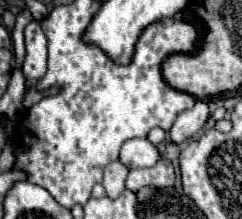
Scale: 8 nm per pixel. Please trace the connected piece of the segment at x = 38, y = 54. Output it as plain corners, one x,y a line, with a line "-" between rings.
30,21
24,29
24,37
26,37
24,75
26,87
32,87
46,73
46,35
42,33
38,21

